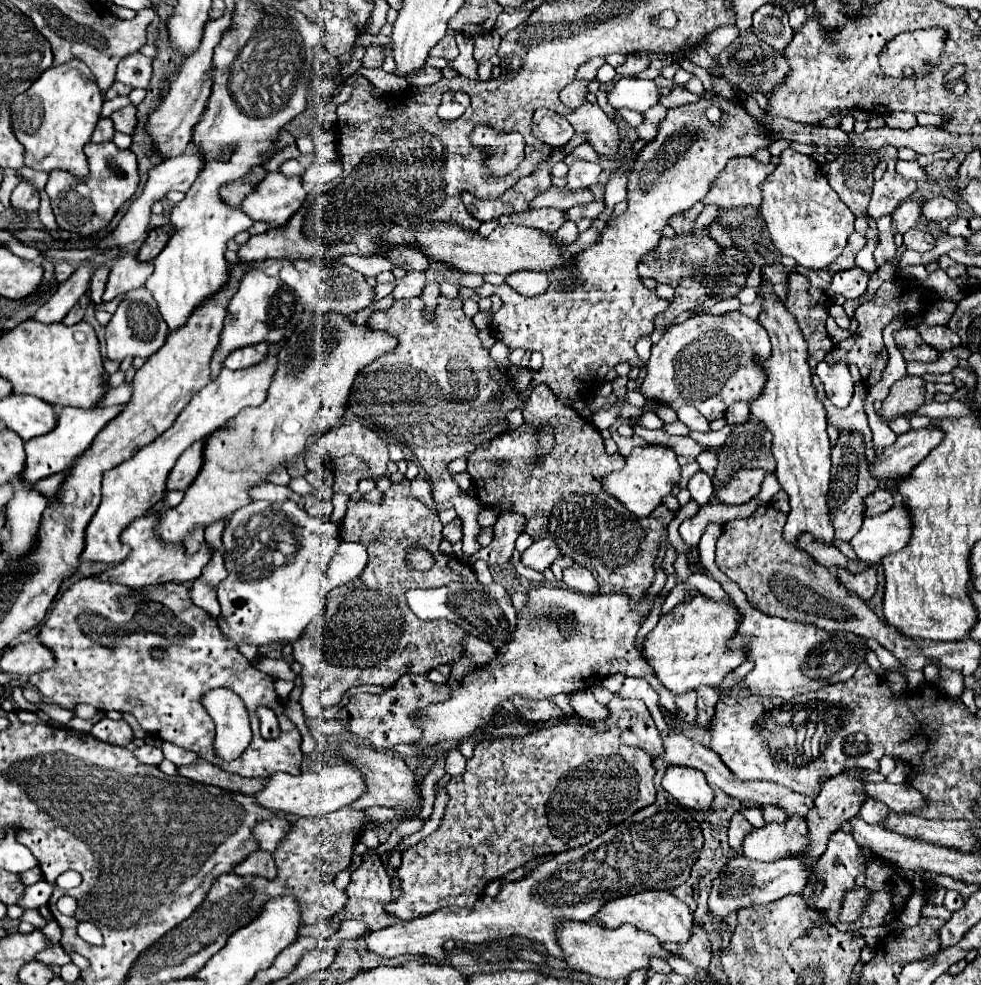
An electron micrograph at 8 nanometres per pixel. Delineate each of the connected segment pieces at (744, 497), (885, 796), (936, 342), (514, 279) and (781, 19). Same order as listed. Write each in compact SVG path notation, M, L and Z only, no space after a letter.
M739 469L725 485L719 485L719 491L715 491L717 503L725 505L749 503L753 497L759 495L763 477L765 477L763 469Z
M881 781L881 783L865 783L865 795L885 803L891 811L895 813L911 813L917 807L923 807L925 801L921 799L921 793L913 791L913 787L909 787L909 783L901 783L901 785L893 785L889 781Z
M921 323L921 325L915 325L915 331L921 335L921 339L925 339L925 343L929 343L931 347L937 347L939 351L961 345L959 335L953 333L949 327L931 327Z
M517 271L507 275L507 285L525 297L535 297L549 287L549 281L547 275L539 271Z
M767 3L753 15L753 33L773 49L785 49L793 39L793 29L787 23L787 13Z

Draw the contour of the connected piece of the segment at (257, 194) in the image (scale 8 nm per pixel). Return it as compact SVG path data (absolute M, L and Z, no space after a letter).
M267 173L263 181L241 201L241 211L253 221L263 221L271 229L283 227L299 211L305 201L307 191L301 177L283 177L277 173Z

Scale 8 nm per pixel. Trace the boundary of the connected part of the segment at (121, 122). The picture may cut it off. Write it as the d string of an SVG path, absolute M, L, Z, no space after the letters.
M129 103L127 107L115 111L115 113L111 115L111 121L113 121L115 131L133 135L133 133L135 133L135 127L137 127L137 107Z

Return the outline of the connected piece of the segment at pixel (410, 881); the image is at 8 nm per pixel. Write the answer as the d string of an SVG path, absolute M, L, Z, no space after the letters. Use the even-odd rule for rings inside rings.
M559 723L533 729L523 737L507 735L477 743L465 773L453 777L445 787L449 803L439 829L403 851L403 861L397 869L403 893L385 909L403 921L425 917L453 905L471 909L475 901L485 895L489 881L501 879L505 873L535 857L551 857L581 847L609 827L623 823L639 809L651 805L655 801L653 761L639 747L623 745L619 735L619 731L597 735L591 727L581 723Z

